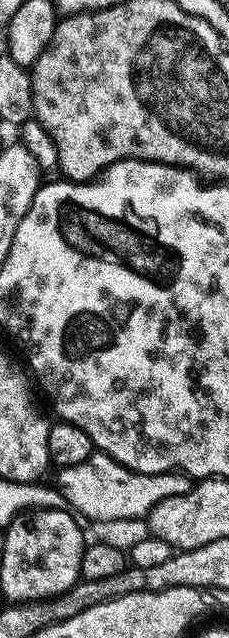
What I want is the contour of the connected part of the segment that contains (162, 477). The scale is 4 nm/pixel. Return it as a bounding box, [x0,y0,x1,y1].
[57,451,192,521]

